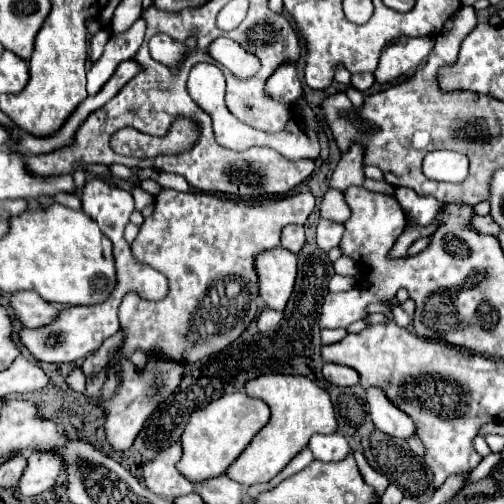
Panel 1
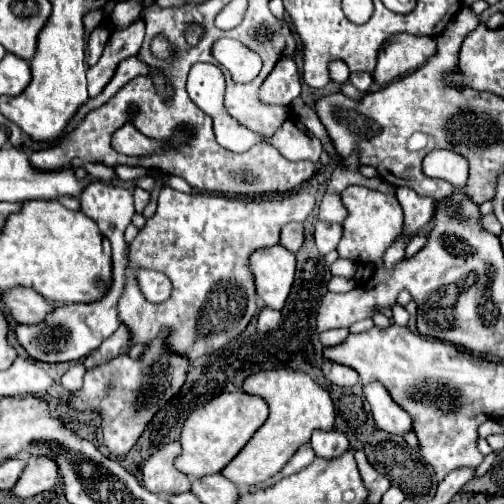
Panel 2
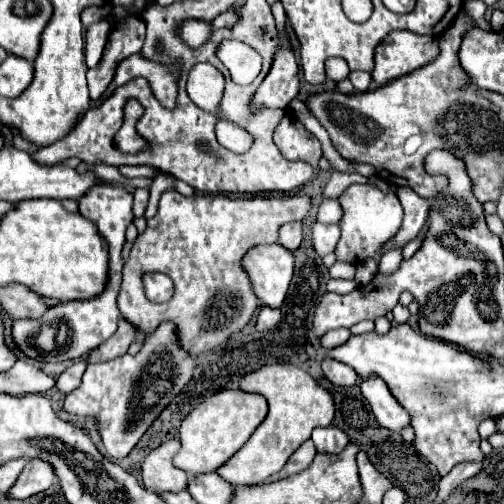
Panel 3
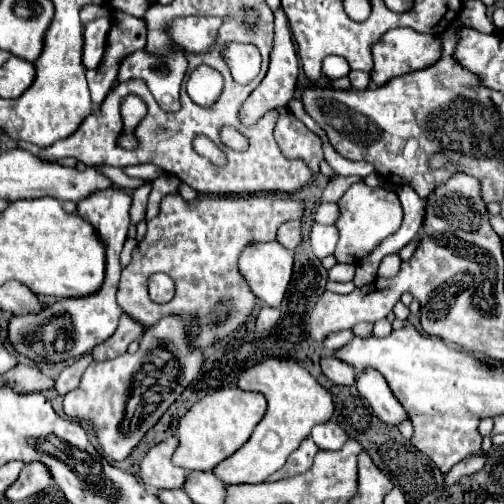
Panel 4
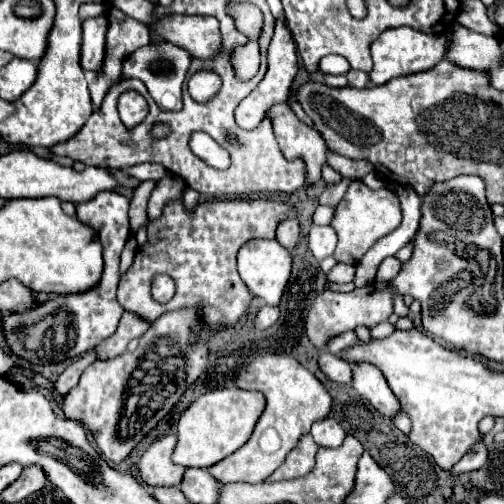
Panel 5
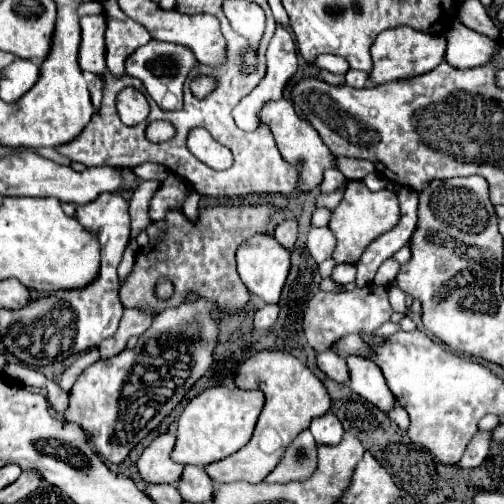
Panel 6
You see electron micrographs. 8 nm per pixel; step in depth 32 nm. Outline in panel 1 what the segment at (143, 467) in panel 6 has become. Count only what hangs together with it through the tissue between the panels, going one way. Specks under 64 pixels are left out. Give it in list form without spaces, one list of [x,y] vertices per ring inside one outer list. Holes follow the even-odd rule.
[[[172,444],[172,448],[164,448],[156,454],[154,460],[144,464],[144,484],[154,494],[166,496],[168,500],[190,494],[194,490],[194,484],[188,482],[186,476],[182,476],[176,470],[176,462],[182,456],[180,444]]]

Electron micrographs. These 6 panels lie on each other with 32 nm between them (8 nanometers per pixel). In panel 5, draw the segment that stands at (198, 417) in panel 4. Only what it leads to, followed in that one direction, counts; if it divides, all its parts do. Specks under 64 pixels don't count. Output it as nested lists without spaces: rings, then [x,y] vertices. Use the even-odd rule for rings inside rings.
[[[236,386],[232,388],[214,388],[204,396],[196,398],[178,420],[178,444],[174,448],[172,460],[180,466],[210,468],[212,464],[224,460],[242,448],[266,406],[262,392],[248,392]]]

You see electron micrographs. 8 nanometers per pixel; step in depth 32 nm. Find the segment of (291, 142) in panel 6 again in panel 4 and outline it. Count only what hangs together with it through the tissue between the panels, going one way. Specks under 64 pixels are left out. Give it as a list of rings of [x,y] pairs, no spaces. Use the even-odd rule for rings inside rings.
[[[276,108],[280,112],[274,128],[274,138],[288,160],[300,158],[308,164],[312,174],[320,174],[320,162],[324,160],[322,140],[308,130],[288,108]]]

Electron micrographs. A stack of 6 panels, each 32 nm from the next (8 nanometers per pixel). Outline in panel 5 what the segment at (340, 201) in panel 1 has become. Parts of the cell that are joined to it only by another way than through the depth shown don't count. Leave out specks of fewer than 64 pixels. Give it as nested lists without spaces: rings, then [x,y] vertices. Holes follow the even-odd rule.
[[[318,206],[314,210],[314,218],[312,220],[314,220],[314,224],[324,226],[324,224],[330,224],[332,216],[334,216],[334,208],[330,208],[330,206]]]

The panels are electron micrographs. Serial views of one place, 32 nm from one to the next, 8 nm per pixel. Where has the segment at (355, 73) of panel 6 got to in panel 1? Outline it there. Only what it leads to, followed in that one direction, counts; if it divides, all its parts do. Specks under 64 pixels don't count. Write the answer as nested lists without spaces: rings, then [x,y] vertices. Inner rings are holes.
[[[352,74],[350,84],[352,84],[356,90],[364,92],[364,90],[368,90],[368,88],[374,84],[374,74]]]

